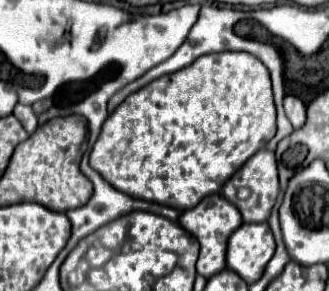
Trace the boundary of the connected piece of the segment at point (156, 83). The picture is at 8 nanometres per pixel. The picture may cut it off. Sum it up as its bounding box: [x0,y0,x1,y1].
[90,52,276,210]

